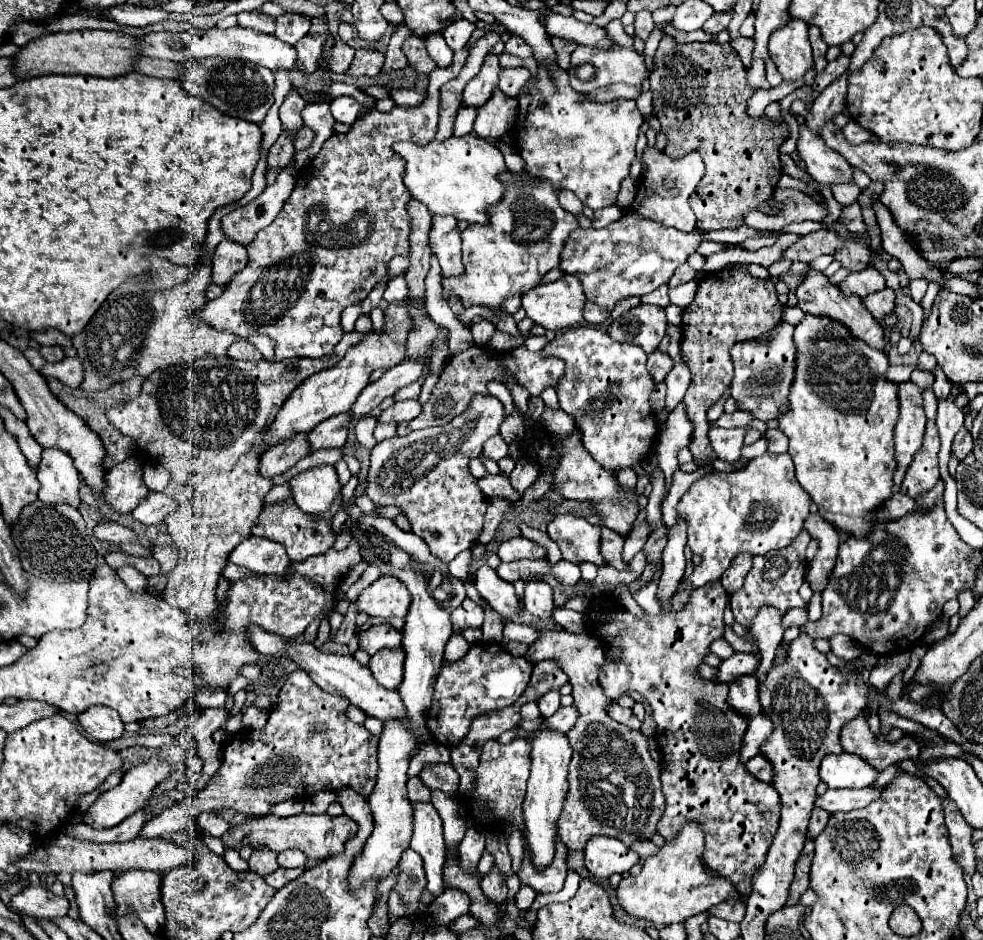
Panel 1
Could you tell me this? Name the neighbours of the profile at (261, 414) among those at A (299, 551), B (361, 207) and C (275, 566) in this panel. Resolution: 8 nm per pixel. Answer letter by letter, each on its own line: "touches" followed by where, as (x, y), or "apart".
A: touches (256, 521)
B: touches (315, 357)
C: touches (237, 545)

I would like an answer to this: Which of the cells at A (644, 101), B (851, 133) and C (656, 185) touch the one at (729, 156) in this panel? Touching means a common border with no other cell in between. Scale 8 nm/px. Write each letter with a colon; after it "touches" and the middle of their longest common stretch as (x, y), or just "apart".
A: touches (652, 98)
B: apart
C: touches (697, 184)

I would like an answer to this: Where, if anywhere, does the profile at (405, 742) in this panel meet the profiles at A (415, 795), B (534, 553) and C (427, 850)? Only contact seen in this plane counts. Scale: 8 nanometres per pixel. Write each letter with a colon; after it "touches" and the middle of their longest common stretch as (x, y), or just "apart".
A: touches (407, 792)
B: apart
C: touches (413, 824)

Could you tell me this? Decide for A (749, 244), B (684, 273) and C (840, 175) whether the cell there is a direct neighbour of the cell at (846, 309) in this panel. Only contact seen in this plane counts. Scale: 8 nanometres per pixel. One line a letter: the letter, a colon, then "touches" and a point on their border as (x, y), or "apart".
A: apart
B: apart
C: apart

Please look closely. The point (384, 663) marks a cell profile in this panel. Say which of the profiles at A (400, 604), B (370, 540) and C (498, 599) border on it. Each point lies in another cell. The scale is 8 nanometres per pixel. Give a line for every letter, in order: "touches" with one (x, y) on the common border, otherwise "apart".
A: apart
B: touches (403, 665)
C: apart

